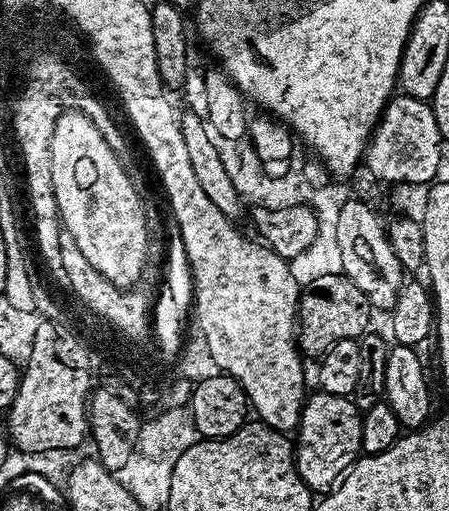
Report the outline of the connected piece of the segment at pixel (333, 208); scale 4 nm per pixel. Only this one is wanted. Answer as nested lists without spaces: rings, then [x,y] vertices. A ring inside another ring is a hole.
[[[295,168],[288,169],[288,172],[281,176],[262,177],[258,183],[257,190],[251,198],[258,204],[270,210],[280,211],[281,208],[293,208],[308,206],[320,219],[320,234],[301,257],[288,261],[291,275],[301,288],[305,288],[314,280],[322,276],[337,275],[343,273],[344,265],[341,263],[341,248],[338,243],[337,225],[341,208],[354,199],[355,194],[347,186],[348,183],[335,180],[333,184],[317,186],[313,184],[301,171]]]

